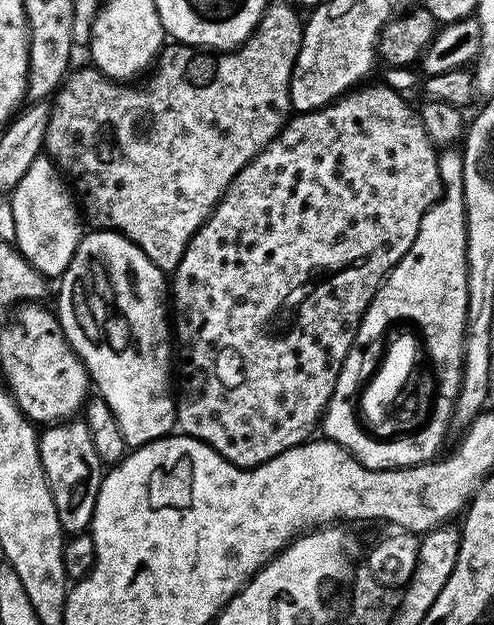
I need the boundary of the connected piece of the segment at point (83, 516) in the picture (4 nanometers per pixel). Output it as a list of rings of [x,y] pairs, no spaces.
[[[61,421],[39,432],[40,456],[58,509],[58,521],[66,533],[84,533],[91,528],[94,505],[102,478],[102,464],[94,453],[88,425],[83,421]]]

